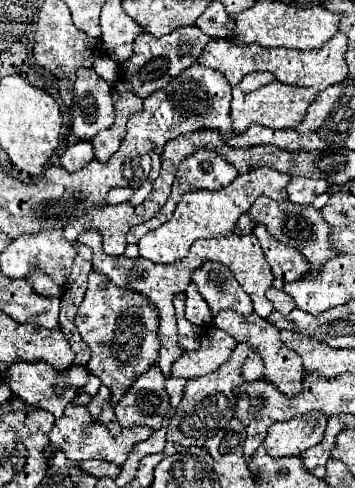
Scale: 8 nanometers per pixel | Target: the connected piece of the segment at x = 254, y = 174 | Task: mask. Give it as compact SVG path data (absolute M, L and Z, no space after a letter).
M258 168L248 174L240 174L232 184L228 184L222 190L216 190L216 192L200 190L200 192L184 194L180 200L180 206L174 210L174 216L166 224L156 228L154 232L148 232L138 242L140 256L152 262L176 262L188 254L188 248L192 246L194 240L214 238L220 234L232 234L238 216L244 214L258 196L286 200L288 198L286 186L290 178L292 178L290 174L284 174L272 168Z

